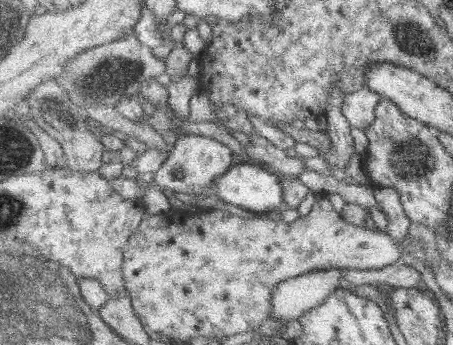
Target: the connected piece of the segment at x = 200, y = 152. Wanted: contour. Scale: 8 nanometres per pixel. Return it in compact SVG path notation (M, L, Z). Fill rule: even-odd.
M200 134L183 135L177 138L174 147L167 153L166 164L162 165L160 171L153 173L153 183L159 189L169 189L172 192L201 196L213 193L209 190L214 187L214 181L224 173L228 173L228 169L232 169L234 165L233 152L226 145Z

